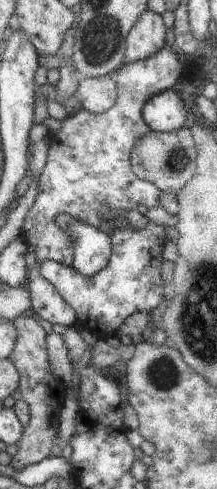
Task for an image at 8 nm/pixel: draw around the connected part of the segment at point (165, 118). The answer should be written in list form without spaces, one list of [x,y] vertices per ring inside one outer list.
[[[168,89],[150,96],[142,114],[151,131],[169,133],[184,127],[188,109],[187,102],[175,90]]]

